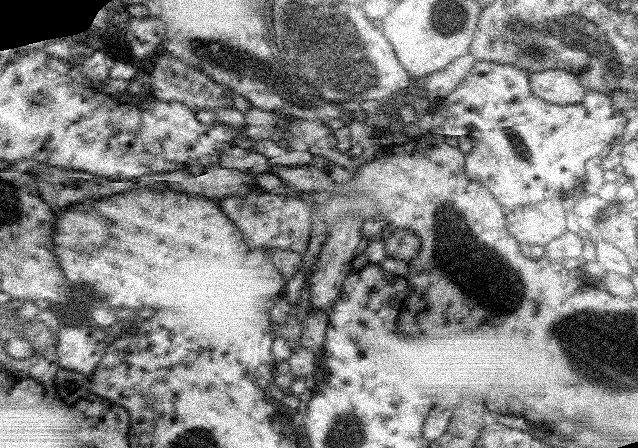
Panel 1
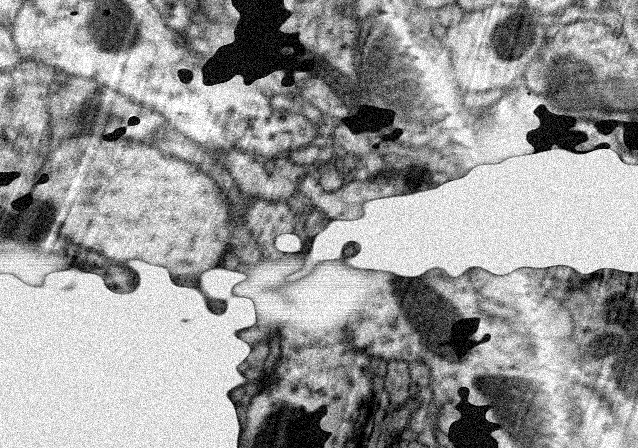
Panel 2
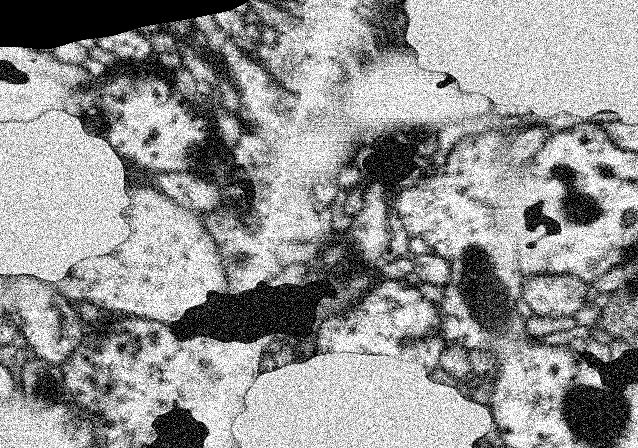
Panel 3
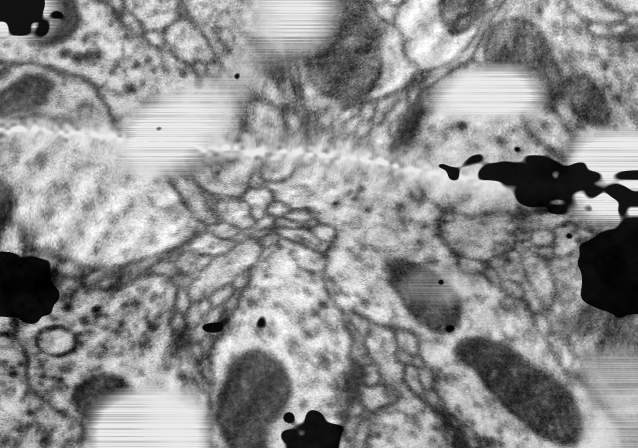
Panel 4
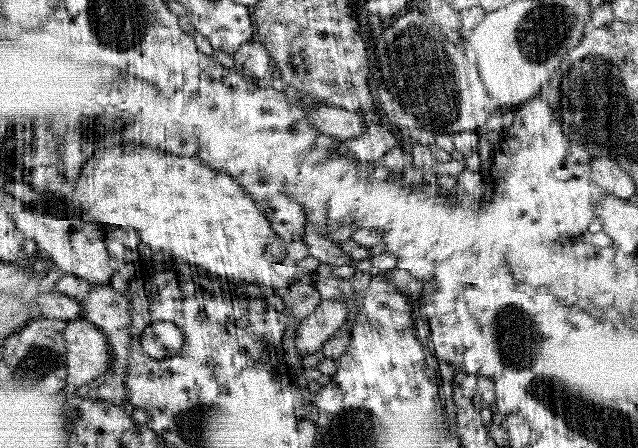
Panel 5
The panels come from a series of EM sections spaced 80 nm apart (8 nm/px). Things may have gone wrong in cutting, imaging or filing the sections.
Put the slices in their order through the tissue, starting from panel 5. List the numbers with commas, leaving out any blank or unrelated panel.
5, 4, 2, 1, 3

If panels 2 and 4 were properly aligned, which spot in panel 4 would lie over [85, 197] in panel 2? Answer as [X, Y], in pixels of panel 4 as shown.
[40, 167]

